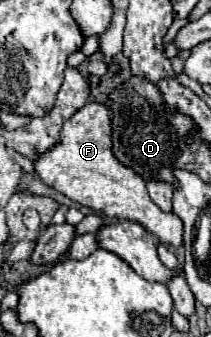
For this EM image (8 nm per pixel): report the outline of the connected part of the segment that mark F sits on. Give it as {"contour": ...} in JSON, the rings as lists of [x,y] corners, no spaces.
{"contour":[[[90,99],[78,113],[74,113],[62,127],[60,141],[46,153],[34,159],[34,173],[48,187],[64,193],[68,199],[106,213],[106,217],[132,219],[144,225],[164,245],[182,247],[184,225],[176,213],[166,213],[150,201],[146,181],[134,169],[122,165],[112,153],[110,141],[110,109],[106,103]]]}

